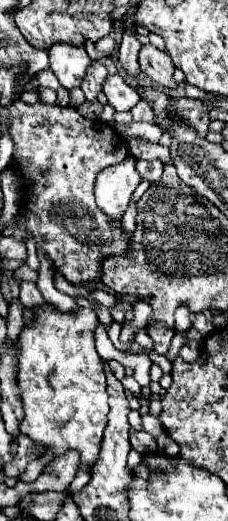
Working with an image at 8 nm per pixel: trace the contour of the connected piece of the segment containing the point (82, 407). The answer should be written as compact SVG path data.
M47 303L37 307L35 315L37 319L19 335L21 355L17 381L25 409L25 419L19 429L55 457L77 451L81 457L79 467L91 469L99 457L109 413L103 363L93 339L97 315L91 309L61 313Z

